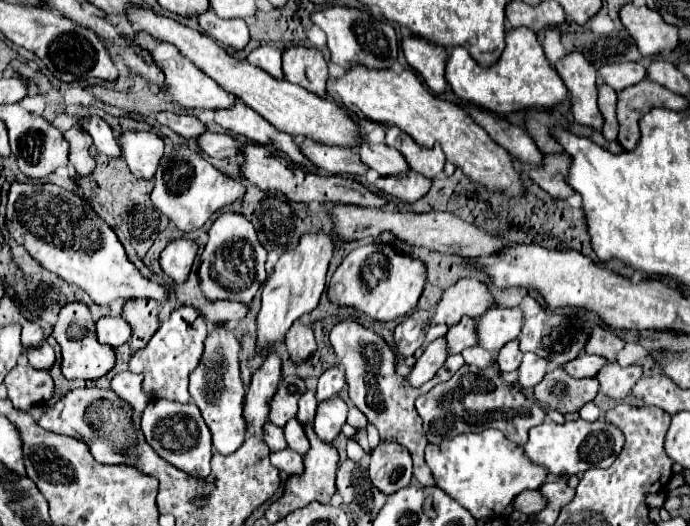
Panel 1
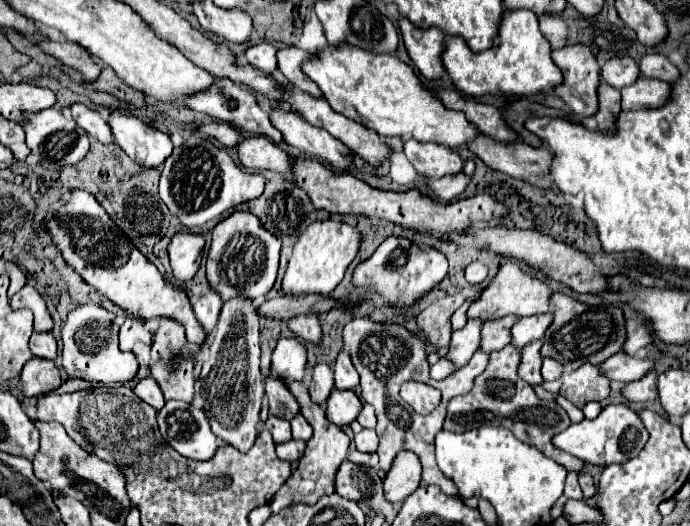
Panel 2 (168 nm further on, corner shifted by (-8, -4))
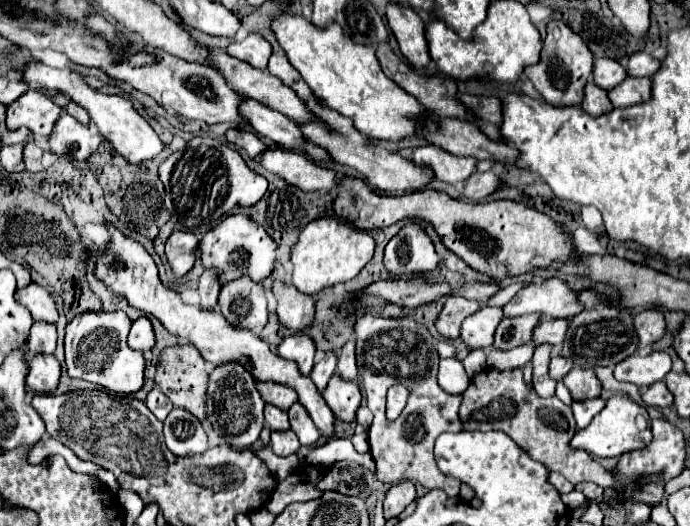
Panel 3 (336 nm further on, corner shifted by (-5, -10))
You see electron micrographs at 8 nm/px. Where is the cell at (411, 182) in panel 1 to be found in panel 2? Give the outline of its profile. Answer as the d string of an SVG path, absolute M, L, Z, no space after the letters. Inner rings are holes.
M459 172L459 174L455 174L455 176L443 176L443 178L439 178L439 180L427 180L427 188L429 188L429 192L437 198L437 200L445 200L445 202L449 202L449 200L453 200L455 196L459 196L463 190L465 190L465 186L469 184L469 176L465 176L463 172Z

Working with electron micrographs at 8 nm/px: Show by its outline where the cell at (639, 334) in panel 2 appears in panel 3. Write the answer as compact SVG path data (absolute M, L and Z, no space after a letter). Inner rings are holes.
M646 308L634 316L634 328L640 338L640 348L664 336L664 314L658 308Z

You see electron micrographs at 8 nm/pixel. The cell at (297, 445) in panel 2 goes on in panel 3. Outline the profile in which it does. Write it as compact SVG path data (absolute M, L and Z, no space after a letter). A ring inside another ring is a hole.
M272 430L272 442L270 448L278 454L278 456L288 456L288 454L296 454L300 448L300 442L296 438L296 434L292 430Z

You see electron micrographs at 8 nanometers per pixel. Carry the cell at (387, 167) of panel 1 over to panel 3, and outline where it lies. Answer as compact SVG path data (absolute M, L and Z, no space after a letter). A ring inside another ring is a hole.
M210 50L210 60L212 60L214 66L222 72L222 76L226 78L226 82L230 82L230 88L232 88L234 92L244 94L244 96L248 96L248 98L254 98L254 100L258 100L258 102L262 102L262 104L266 104L266 106L270 106L270 108L274 108L274 110L278 110L278 112L282 112L284 116L292 118L294 122L300 122L300 124L302 124L302 122L310 122L312 114L310 114L310 110L304 106L304 100L300 100L300 98L294 94L294 90L290 90L290 88L286 88L282 82L278 82L278 78L270 76L268 72L256 70L256 68L252 68L250 64L246 64L246 62L242 62L242 60L236 60L236 58L232 58L232 56L224 54L224 52Z

